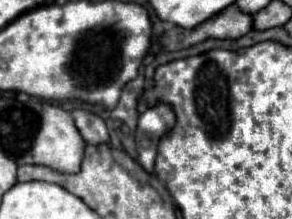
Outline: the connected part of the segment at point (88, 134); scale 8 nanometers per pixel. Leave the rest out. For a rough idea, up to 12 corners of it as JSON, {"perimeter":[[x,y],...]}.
{"perimeter":[[74,110],[82,138],[92,144],[110,144],[104,120],[86,110]]}

